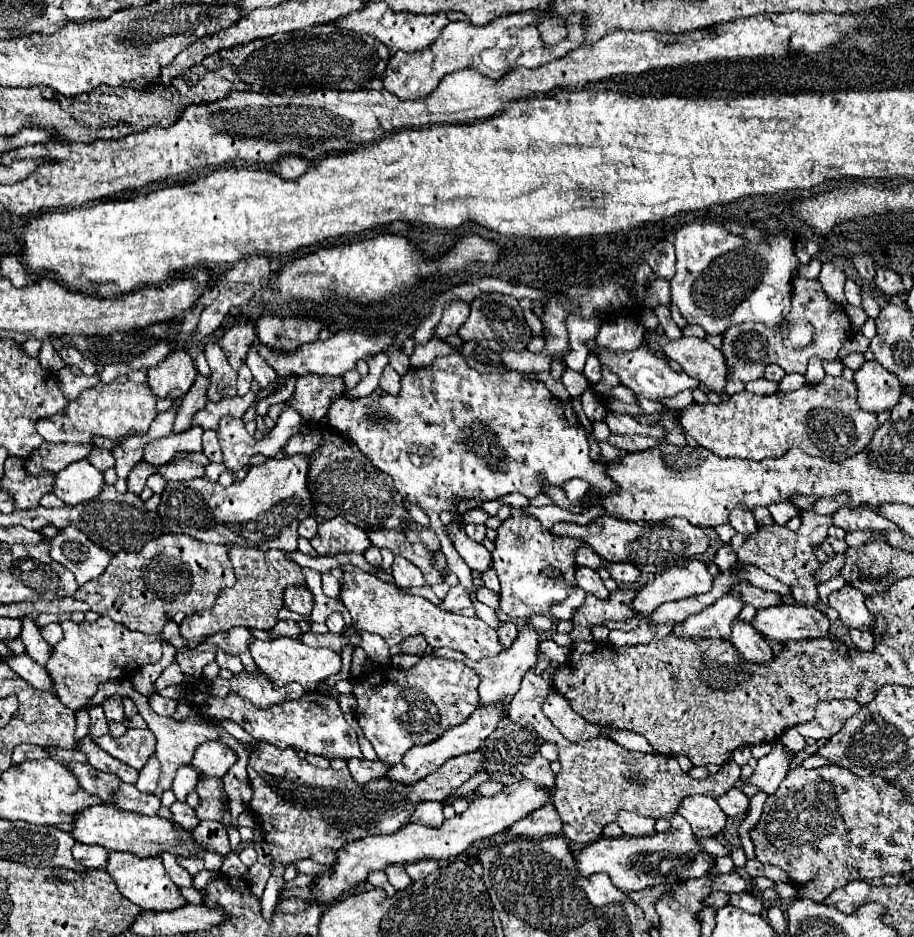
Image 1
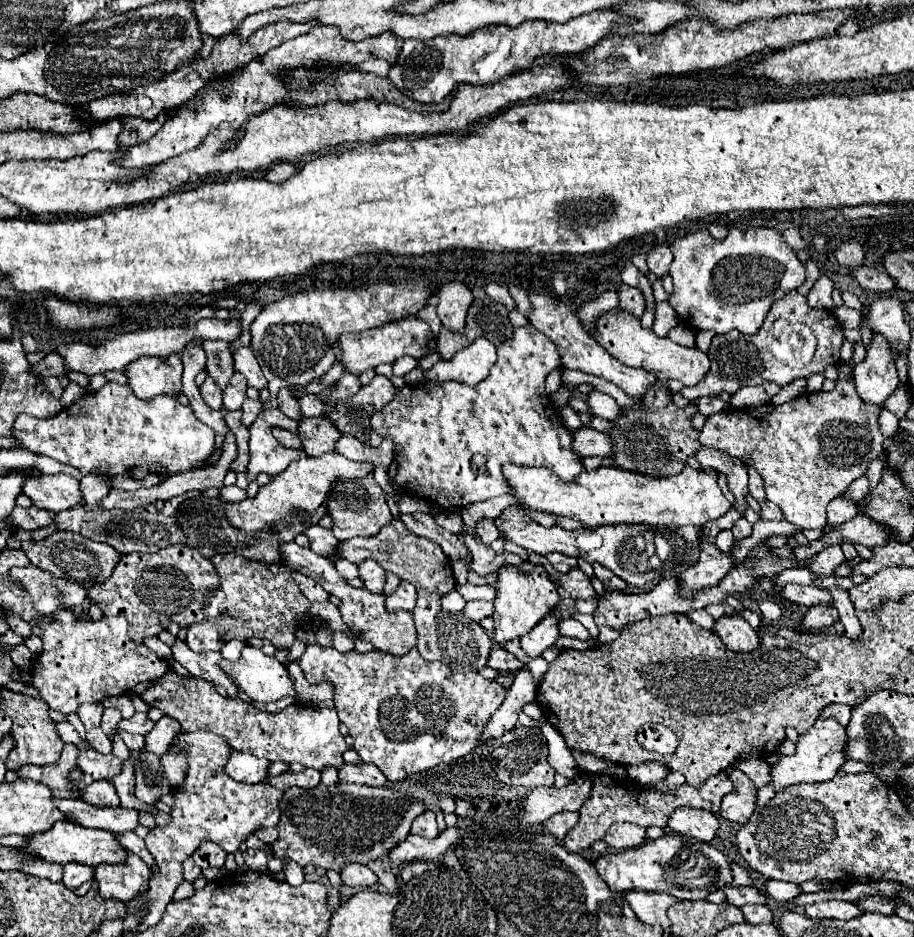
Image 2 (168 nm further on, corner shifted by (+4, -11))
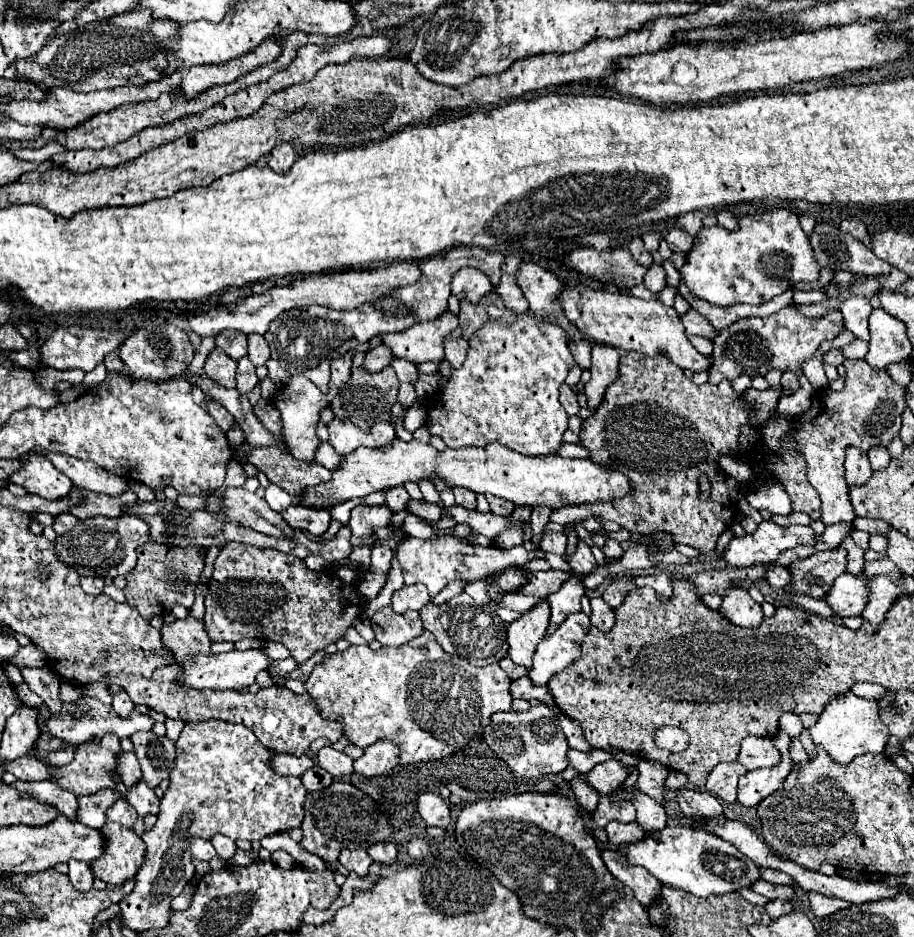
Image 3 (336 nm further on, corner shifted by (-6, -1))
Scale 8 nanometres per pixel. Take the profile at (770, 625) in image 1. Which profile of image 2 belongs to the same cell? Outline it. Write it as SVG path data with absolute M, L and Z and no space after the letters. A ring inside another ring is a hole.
M818 604L806 612L806 616L802 620L804 624L798 630L824 630L824 628L830 628L838 620L840 620L840 614L836 608L822 608Z

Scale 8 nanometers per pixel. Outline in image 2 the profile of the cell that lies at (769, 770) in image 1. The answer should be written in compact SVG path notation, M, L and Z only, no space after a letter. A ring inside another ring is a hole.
M818 718L808 732L802 732L796 742L794 756L780 756L780 762L772 766L772 784L776 790L784 790L790 784L802 782L826 782L832 780L838 768L846 762L846 728L834 718Z

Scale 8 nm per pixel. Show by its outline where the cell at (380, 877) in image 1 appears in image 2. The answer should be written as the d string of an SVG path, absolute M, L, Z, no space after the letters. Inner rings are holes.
M346 864L346 868L342 868L342 872L340 872L340 878L346 886L368 888L368 886L378 884L376 874L368 866L362 866L362 864Z

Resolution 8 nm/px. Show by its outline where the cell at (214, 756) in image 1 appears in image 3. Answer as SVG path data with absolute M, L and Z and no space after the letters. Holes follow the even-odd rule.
M272 754L268 766L282 776L300 776L304 770L312 768L314 762L308 756L292 756L292 754Z

